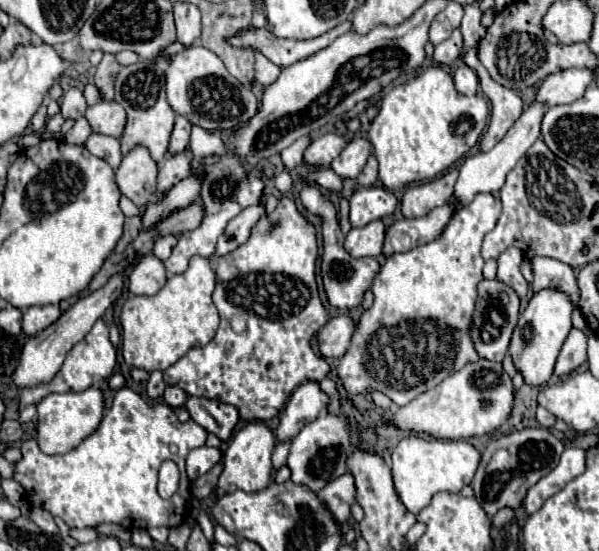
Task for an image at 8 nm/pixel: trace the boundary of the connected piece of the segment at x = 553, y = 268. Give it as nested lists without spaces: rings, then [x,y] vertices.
[[[531,257],[531,269],[533,269],[533,291],[539,291],[541,287],[561,287],[565,291],[573,305],[577,305],[577,281],[575,273],[569,265],[551,259],[551,257]]]

